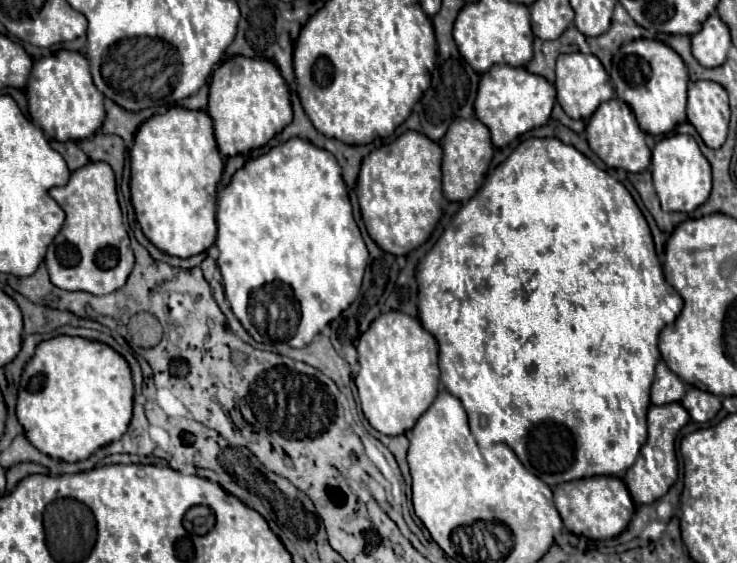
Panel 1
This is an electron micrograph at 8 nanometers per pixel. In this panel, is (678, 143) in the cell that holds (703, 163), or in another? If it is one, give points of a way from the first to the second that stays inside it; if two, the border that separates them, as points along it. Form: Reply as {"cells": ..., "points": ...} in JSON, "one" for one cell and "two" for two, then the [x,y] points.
{"cells":"one","points":[[692,151]]}

